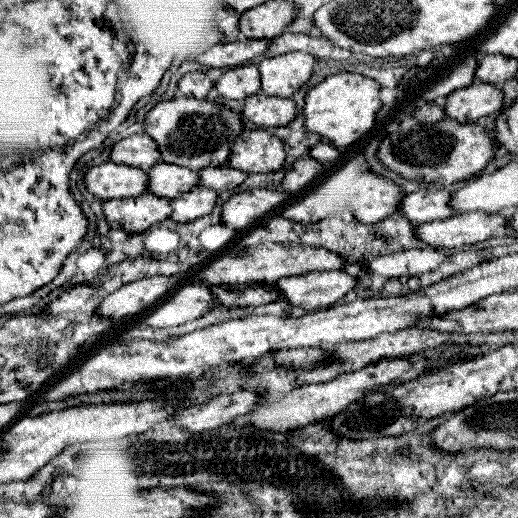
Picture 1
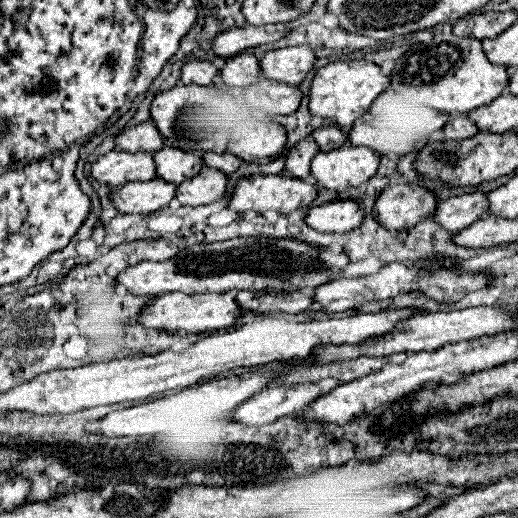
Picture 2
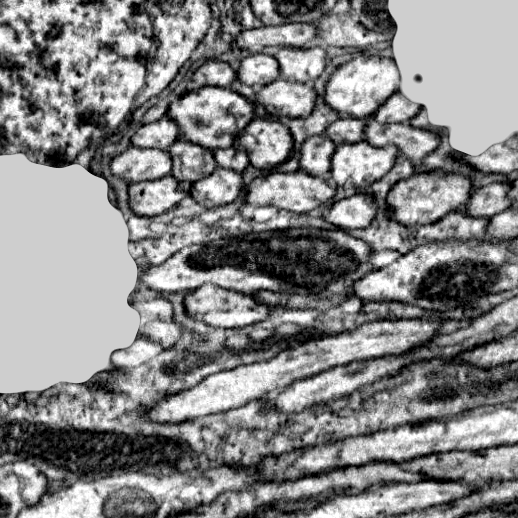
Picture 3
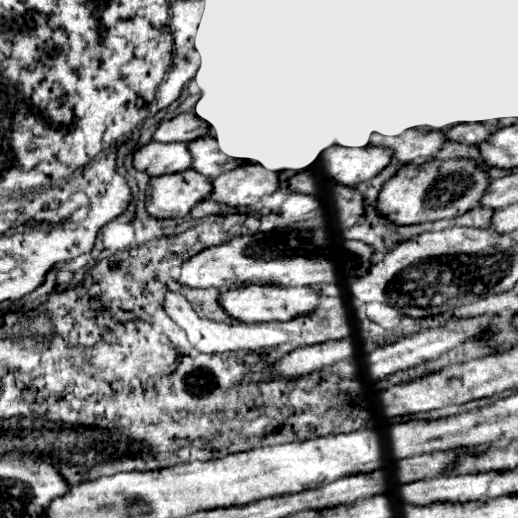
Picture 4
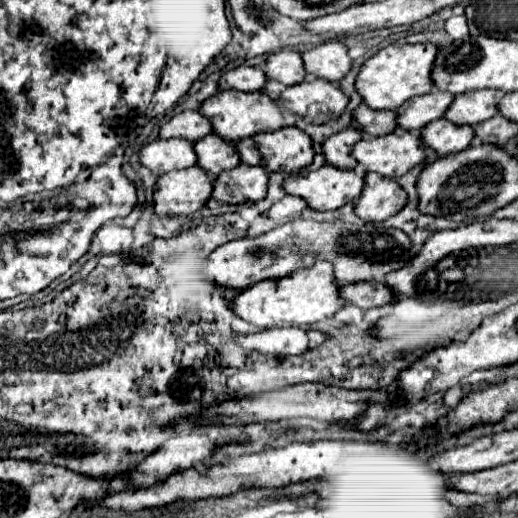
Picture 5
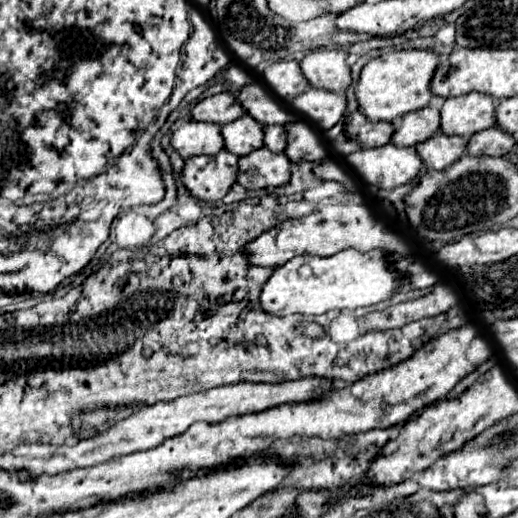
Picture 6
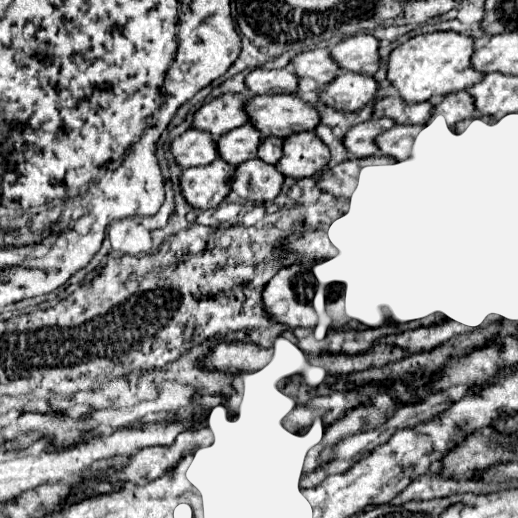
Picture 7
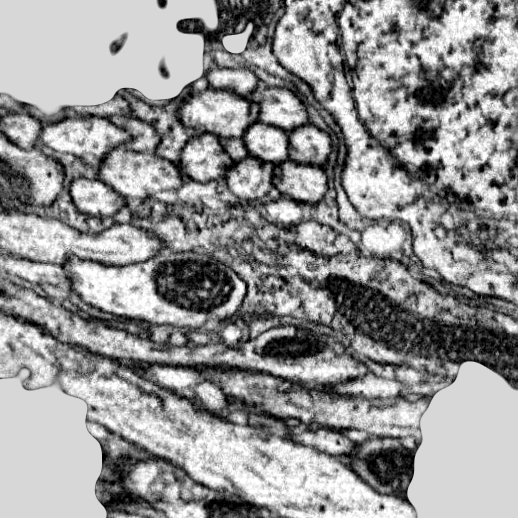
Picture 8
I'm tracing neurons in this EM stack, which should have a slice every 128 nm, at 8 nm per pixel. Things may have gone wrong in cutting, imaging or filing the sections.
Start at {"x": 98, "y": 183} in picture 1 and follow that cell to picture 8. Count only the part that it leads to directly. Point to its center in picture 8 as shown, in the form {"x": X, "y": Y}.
{"x": 307, "y": 145}

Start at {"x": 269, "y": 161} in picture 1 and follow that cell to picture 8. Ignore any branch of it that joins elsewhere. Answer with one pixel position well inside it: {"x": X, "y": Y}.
{"x": 202, "y": 159}

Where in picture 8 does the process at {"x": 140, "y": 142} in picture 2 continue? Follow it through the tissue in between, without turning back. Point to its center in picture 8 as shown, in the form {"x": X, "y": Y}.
{"x": 279, "y": 108}

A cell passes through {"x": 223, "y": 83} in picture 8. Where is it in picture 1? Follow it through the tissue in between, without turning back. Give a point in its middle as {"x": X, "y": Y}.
{"x": 197, "y": 85}

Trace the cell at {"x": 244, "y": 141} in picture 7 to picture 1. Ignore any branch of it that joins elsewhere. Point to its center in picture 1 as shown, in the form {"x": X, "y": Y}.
{"x": 169, "y": 181}

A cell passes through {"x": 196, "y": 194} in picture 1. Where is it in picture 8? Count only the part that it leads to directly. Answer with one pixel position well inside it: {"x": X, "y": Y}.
{"x": 250, "y": 180}

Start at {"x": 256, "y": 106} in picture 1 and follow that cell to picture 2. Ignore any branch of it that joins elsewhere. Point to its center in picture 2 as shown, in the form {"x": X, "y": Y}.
{"x": 272, "y": 96}

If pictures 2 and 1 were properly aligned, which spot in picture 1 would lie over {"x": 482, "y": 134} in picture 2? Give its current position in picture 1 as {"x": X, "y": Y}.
{"x": 468, "y": 119}

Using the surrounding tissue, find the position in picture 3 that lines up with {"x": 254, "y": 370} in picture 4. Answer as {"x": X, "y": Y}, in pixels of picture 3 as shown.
{"x": 239, "y": 373}

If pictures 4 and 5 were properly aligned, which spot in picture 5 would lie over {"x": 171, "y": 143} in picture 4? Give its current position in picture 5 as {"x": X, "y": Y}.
{"x": 164, "y": 144}

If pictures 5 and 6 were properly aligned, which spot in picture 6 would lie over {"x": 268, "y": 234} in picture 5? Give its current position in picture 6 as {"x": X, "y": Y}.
{"x": 283, "y": 222}

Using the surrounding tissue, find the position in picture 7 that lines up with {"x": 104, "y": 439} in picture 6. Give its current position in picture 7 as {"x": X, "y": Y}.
{"x": 100, "y": 442}

